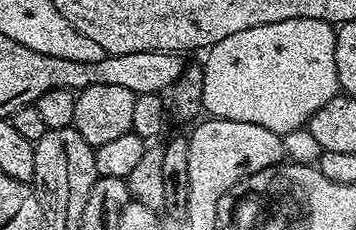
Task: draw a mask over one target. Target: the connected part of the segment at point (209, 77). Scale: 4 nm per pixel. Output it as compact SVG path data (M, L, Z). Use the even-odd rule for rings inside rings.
M290 18L286 22L238 30L238 34L222 38L222 42L207 49L205 56L208 57L202 60L204 112L217 120L254 122L281 134L296 132L299 128L301 131L309 118L340 92L338 66L334 66L335 41L336 28L318 18Z

